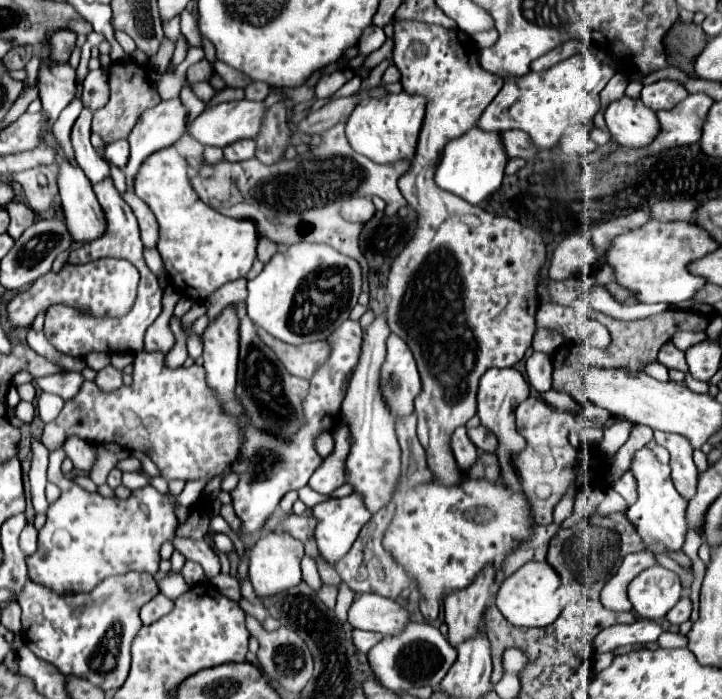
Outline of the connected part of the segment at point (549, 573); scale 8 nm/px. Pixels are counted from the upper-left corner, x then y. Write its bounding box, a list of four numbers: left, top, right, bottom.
[496,562,564,626]

